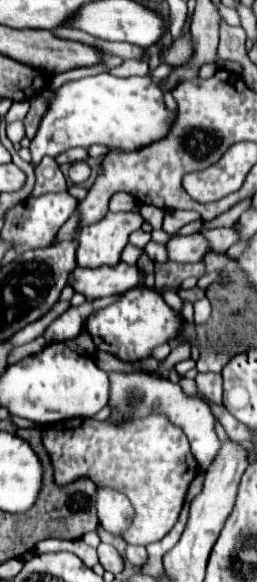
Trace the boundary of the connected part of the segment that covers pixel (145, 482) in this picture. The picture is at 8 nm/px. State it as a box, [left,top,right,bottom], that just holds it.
[42,415,198,545]

